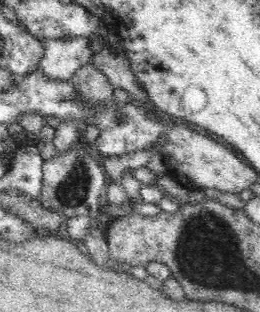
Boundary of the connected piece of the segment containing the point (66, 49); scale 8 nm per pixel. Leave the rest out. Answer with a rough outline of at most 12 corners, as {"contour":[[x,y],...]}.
{"contour":[[85,37],[42,39],[39,69],[71,81],[97,52]]}

